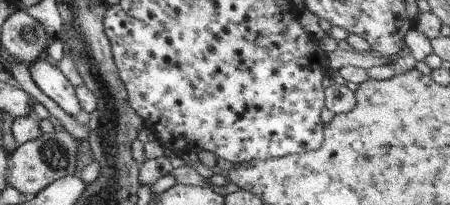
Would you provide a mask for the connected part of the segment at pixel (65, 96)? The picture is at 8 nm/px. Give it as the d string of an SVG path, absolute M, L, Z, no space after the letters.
M36 60L28 67L34 84L64 113L70 117L75 117L81 111L73 87L61 74L57 65L52 66L44 60Z

